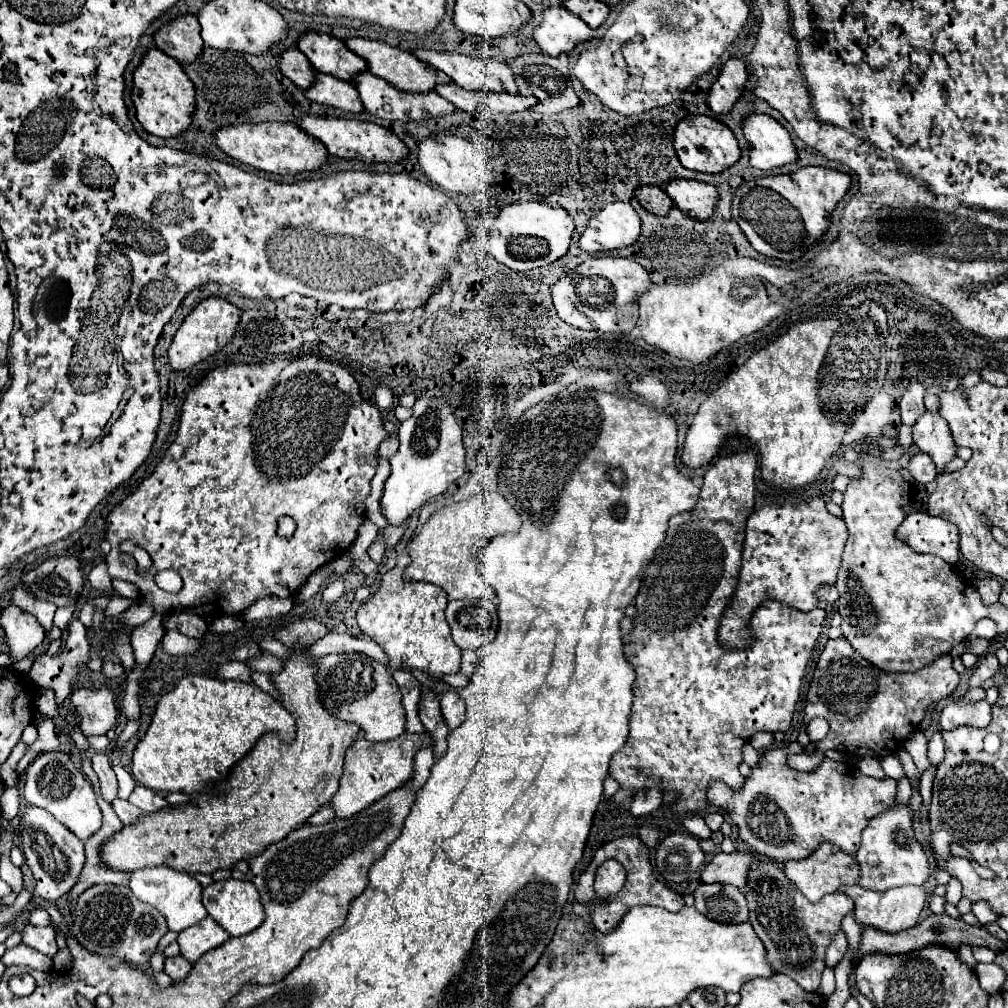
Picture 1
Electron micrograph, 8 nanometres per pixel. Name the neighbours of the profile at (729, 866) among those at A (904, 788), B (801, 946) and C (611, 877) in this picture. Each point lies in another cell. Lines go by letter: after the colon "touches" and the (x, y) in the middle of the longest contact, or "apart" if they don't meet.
A: apart
B: touches (748, 873)
C: apart

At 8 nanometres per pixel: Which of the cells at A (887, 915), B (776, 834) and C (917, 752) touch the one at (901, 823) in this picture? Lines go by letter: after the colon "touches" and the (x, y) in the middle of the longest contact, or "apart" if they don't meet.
A: touches (889, 888)
B: touches (869, 822)
C: apart

